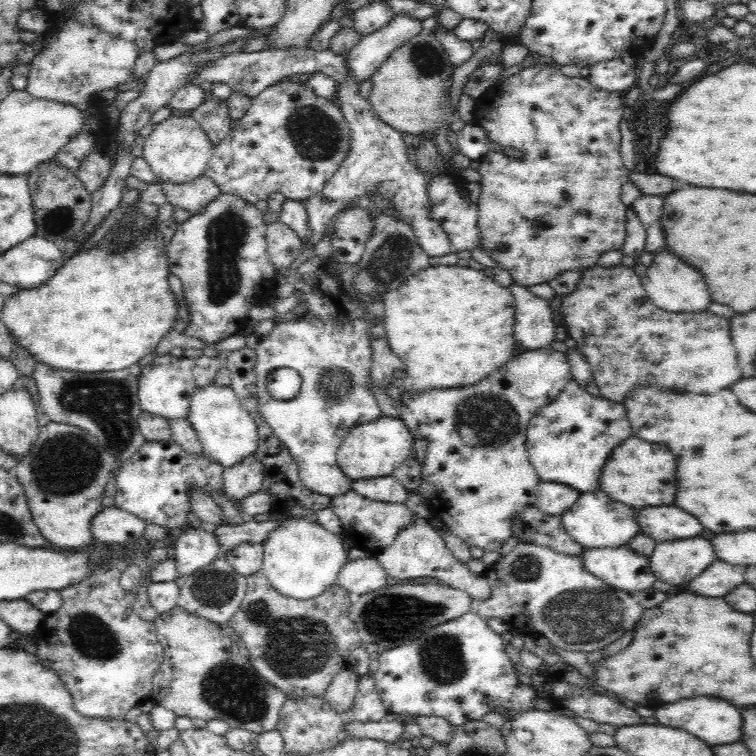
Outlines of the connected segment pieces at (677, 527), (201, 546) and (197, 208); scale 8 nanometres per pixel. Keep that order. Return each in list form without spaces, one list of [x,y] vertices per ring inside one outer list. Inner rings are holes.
[[[650,506],[636,512],[640,534],[650,534],[654,540],[692,538],[702,532],[700,522],[676,506]]]
[[[210,527],[206,531],[196,529],[183,529],[173,537],[176,578],[184,578],[196,574],[198,570],[206,568],[221,557],[218,541],[212,535]]]
[[[200,175],[192,182],[177,185],[165,182],[162,191],[172,208],[181,208],[190,212],[192,216],[198,216],[205,211],[205,206],[212,202],[221,192],[212,179]]]

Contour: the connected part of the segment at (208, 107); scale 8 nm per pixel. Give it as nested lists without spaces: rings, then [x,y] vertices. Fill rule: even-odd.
[[[216,97],[207,99],[192,109],[191,117],[202,127],[202,131],[214,147],[218,146],[231,131],[228,105],[226,101],[220,101]]]

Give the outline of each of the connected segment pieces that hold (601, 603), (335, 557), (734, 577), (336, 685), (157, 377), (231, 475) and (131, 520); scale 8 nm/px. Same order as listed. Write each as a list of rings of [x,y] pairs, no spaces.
[[[517,543],[514,549],[483,572],[490,594],[486,600],[470,602],[470,612],[484,619],[498,618],[510,628],[523,635],[531,636],[534,640],[545,636],[555,648],[572,652],[592,652],[602,650],[615,640],[622,638],[629,630],[634,631],[636,622],[642,618],[644,607],[632,597],[632,593],[617,588],[610,588],[607,582],[590,574],[582,565],[579,556],[559,554],[551,548]]]
[[[293,516],[278,521],[278,526],[268,532],[268,538],[262,543],[262,552],[261,569],[270,584],[284,596],[296,600],[320,596],[326,588],[336,583],[338,572],[347,562],[342,537],[305,517]]]
[[[714,560],[700,576],[696,576],[688,586],[696,594],[704,594],[708,598],[722,598],[732,588],[744,582],[744,566],[730,566],[726,562]]]
[[[351,666],[341,670],[333,678],[325,692],[325,700],[336,713],[345,713],[354,705],[354,698],[358,690],[359,680]]]
[[[172,353],[158,355],[150,364],[141,366],[138,376],[138,400],[141,410],[156,416],[168,418],[186,418],[188,404],[194,390],[214,382],[220,368],[217,357],[199,358],[177,357]]]
[[[253,454],[224,470],[224,493],[230,496],[230,500],[240,502],[248,495],[261,491],[263,478],[262,464]]]
[[[105,506],[90,521],[90,533],[104,544],[130,544],[142,536],[145,526],[144,521],[130,513]]]

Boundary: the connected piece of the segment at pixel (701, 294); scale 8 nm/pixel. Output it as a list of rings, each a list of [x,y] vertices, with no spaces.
[[[666,246],[653,255],[652,261],[645,276],[641,278],[644,292],[652,304],[673,313],[700,312],[710,306],[710,294],[706,292],[708,288],[698,270],[684,264],[676,255],[670,254]]]

